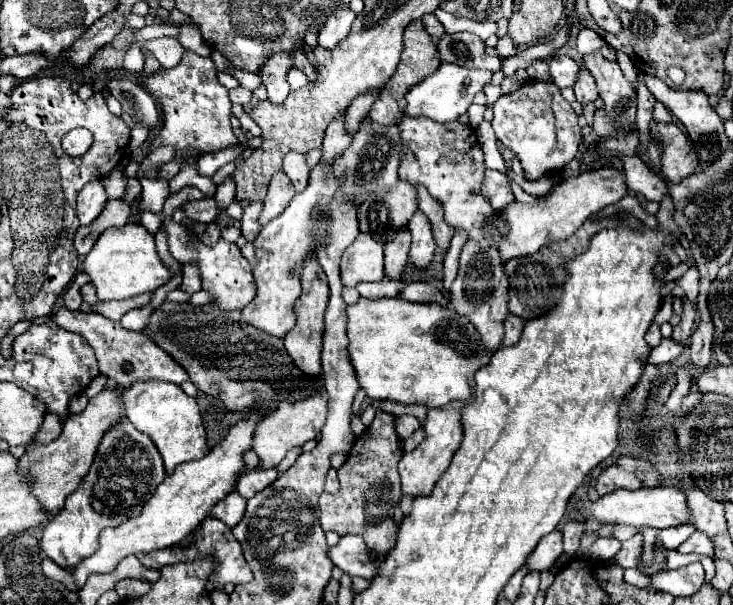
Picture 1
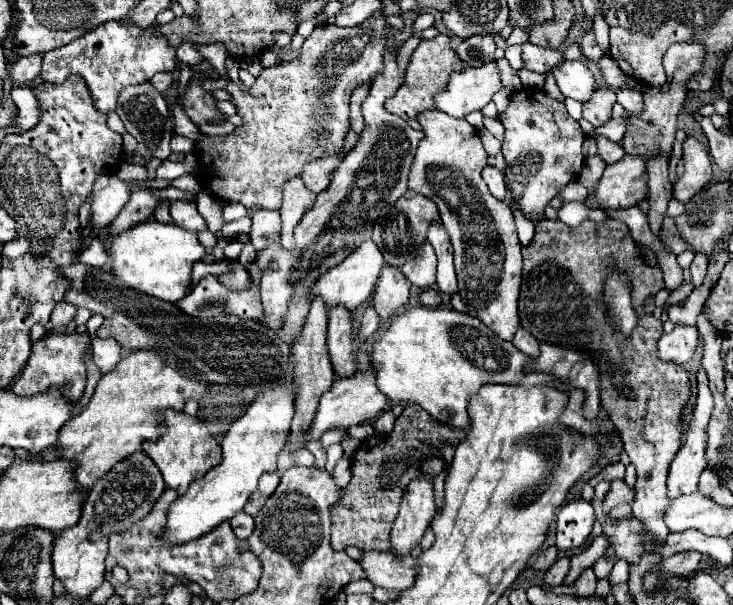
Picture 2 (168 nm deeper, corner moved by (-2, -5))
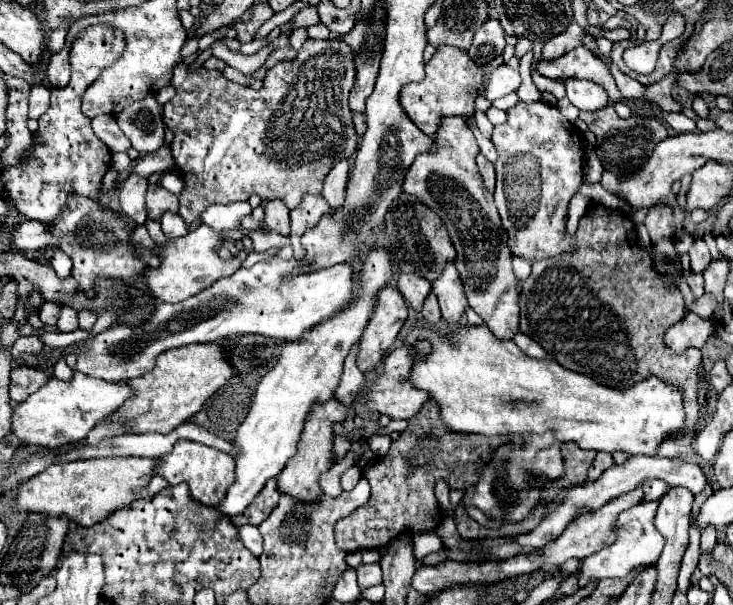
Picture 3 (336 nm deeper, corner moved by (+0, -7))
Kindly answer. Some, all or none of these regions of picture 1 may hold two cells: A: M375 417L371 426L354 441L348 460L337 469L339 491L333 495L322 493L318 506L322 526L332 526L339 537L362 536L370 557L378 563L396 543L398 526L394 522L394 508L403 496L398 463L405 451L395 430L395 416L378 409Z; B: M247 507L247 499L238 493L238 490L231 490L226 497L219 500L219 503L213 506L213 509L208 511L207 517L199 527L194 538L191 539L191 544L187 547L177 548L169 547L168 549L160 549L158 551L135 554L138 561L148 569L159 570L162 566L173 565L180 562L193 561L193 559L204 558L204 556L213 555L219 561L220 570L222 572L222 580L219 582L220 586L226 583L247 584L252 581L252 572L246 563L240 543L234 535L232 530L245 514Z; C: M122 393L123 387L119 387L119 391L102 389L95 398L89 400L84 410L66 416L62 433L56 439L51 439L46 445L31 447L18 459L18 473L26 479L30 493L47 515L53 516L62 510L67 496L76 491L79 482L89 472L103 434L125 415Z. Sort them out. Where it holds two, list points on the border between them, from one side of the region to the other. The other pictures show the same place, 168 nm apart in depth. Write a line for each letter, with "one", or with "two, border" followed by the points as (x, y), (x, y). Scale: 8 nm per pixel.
A: one
B: two, border (207, 517), (217, 517), (230, 529)
C: one

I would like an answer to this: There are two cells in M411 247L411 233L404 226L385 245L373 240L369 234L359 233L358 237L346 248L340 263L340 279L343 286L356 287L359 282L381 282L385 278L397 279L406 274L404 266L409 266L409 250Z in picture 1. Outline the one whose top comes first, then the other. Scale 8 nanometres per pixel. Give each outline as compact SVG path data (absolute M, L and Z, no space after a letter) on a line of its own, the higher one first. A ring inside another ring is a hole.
M404 226L385 244L385 278L397 279L406 274L404 266L409 266L409 250L411 247L411 233Z
M359 233L346 248L340 263L343 286L356 287L359 282L381 282L385 277L385 245L373 240L369 234Z

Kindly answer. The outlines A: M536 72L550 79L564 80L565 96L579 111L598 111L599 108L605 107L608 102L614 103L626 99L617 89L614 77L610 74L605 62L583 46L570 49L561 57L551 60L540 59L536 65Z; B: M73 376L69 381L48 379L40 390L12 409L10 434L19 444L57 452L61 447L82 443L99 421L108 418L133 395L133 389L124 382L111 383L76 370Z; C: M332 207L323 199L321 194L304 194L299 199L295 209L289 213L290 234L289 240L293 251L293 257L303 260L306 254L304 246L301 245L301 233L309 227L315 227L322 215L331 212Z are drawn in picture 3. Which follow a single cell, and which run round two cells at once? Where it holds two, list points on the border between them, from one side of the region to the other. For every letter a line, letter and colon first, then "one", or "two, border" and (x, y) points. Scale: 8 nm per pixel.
A: two, border (564, 80), (574, 77), (596, 82), (604, 89), (609, 101)
B: one
C: one

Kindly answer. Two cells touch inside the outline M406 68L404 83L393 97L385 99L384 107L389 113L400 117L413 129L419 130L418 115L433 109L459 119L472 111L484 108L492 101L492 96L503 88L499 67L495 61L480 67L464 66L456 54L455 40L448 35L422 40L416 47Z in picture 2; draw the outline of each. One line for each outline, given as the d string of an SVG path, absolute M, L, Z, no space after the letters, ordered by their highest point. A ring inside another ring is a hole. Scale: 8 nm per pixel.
M443 34L420 41L409 62L404 83L400 85L393 97L385 99L384 107L413 129L419 130L421 125L417 120L418 115L424 111L436 109L435 96L447 89L450 75L461 72L465 66L460 56L456 54L455 40Z
M495 61L480 67L465 66L461 72L450 75L447 89L435 96L436 109L452 117L462 119L470 112L484 108L492 101L492 96L502 88L501 74Z

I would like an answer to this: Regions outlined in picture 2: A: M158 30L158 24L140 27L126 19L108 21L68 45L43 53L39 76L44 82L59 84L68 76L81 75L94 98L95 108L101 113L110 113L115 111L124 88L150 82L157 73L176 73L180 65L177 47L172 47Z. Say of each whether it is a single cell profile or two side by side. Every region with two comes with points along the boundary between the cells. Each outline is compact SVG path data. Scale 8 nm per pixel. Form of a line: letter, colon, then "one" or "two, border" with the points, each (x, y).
A: one

